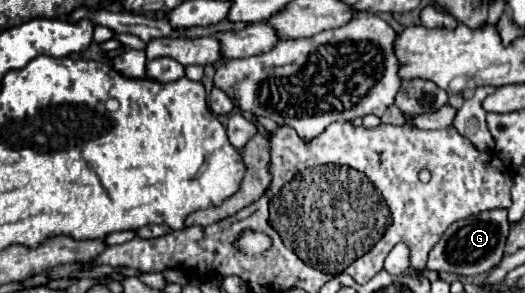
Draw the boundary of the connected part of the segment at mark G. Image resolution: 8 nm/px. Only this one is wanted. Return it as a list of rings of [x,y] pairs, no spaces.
[[[504,208],[486,210],[478,216],[458,220],[448,226],[440,242],[428,254],[428,270],[452,272],[458,276],[480,276],[490,272],[504,256],[504,244],[508,238],[508,218]]]

